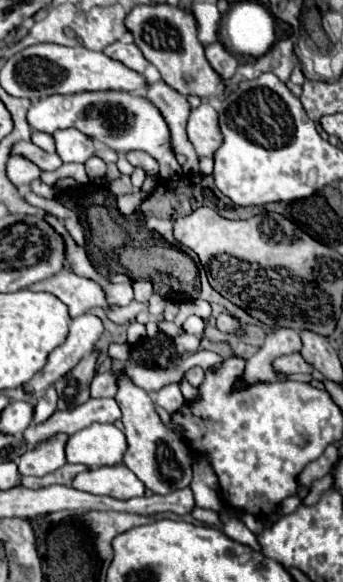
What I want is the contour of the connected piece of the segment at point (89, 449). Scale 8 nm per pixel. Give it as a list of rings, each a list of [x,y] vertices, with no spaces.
[[[93,423],[67,439],[67,463],[81,463],[87,467],[119,465],[127,449],[125,435],[115,425]]]

